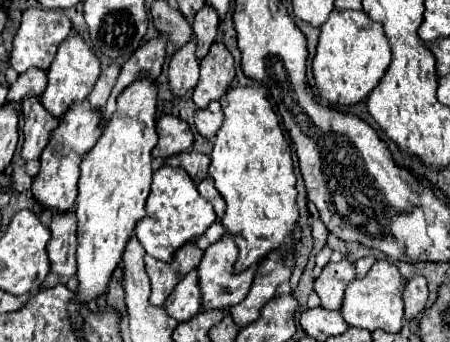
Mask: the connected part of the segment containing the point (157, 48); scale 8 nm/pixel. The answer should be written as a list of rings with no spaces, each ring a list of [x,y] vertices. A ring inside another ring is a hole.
[[[156,36],[148,42],[144,42],[132,54],[132,58],[122,66],[118,82],[116,82],[106,106],[102,108],[104,120],[108,120],[110,116],[112,118],[110,118],[110,122],[106,122],[96,146],[86,154],[86,158],[82,158],[78,198],[74,204],[74,212],[78,218],[78,252],[76,252],[78,292],[76,292],[74,302],[68,308],[74,322],[82,322],[78,316],[80,304],[90,302],[106,292],[110,276],[122,260],[124,246],[126,246],[128,238],[132,236],[136,222],[142,216],[146,216],[144,204],[150,194],[152,148],[158,142],[158,132],[156,132],[158,86],[156,86],[156,80],[152,80],[152,78],[160,76],[164,58],[166,58],[166,42],[162,42],[162,38]]]

